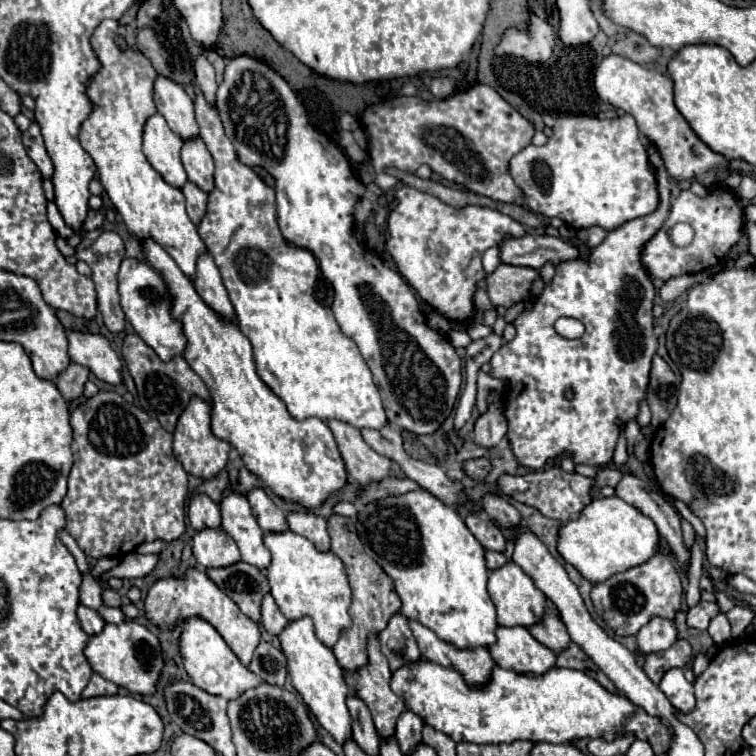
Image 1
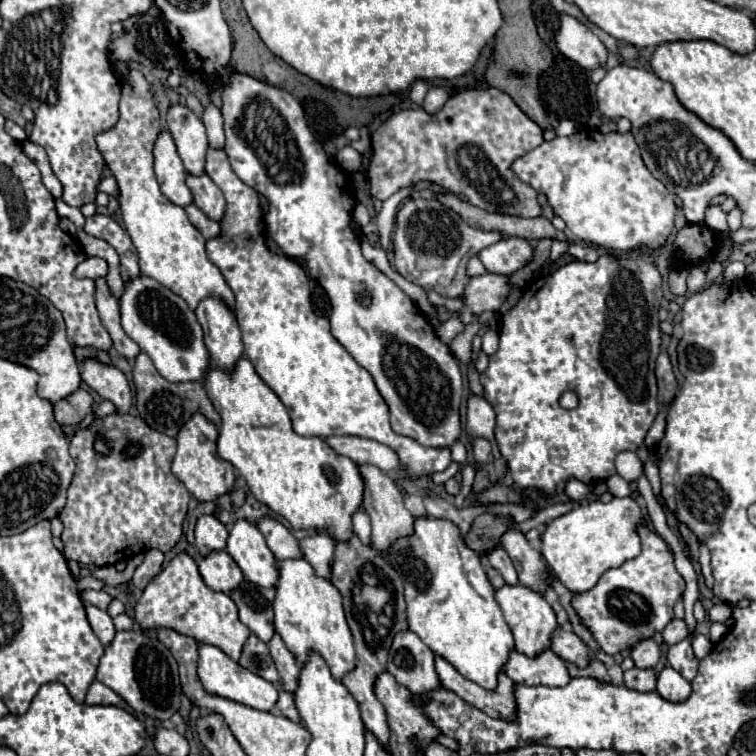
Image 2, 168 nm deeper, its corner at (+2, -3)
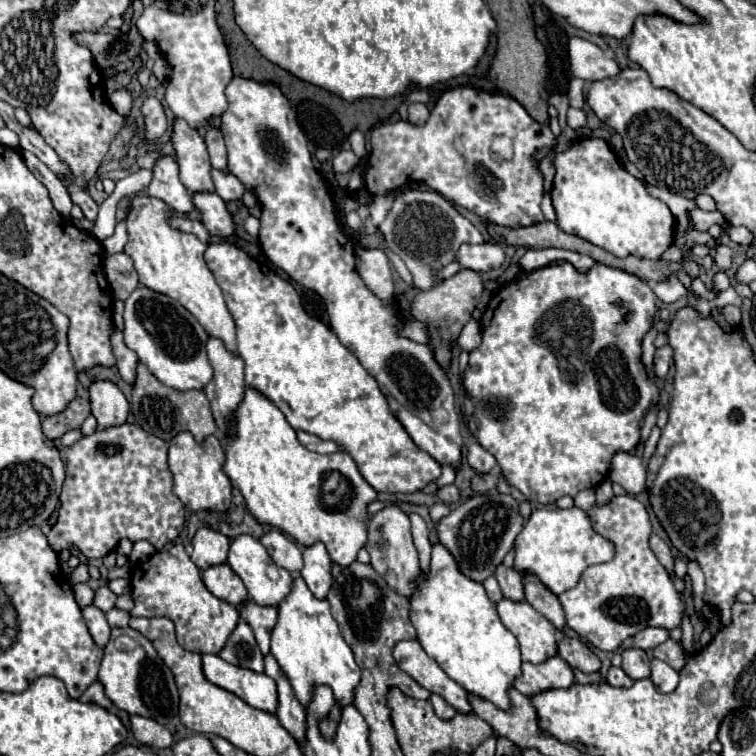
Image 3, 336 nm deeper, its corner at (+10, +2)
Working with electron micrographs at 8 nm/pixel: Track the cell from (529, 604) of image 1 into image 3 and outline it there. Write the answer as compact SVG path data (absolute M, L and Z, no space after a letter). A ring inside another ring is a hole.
M502 598L496 608L502 624L518 638L524 662L540 664L548 656L556 654L558 638L554 626L526 600L514 602L510 598Z

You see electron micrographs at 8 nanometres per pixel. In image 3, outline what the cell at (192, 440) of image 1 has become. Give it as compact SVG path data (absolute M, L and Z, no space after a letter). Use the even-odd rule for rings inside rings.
M182 430L170 440L168 468L172 472L174 492L190 510L226 510L230 506L232 484L230 478L222 472L222 464L224 450L216 436L208 436L202 442L196 442L188 430Z

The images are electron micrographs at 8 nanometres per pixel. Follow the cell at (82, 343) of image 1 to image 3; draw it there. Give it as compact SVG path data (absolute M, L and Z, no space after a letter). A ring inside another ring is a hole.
M94 380L90 384L92 414L98 420L98 428L108 428L112 424L124 424L128 418L128 400L120 388L110 380Z

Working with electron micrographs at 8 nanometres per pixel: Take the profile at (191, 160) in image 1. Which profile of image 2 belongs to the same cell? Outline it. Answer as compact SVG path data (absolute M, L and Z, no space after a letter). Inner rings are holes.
M188 175L186 183L194 195L194 205L200 211L208 213L208 217L212 217L214 221L220 221L226 211L226 201L222 191L216 187L216 183L208 175L200 175L200 177Z

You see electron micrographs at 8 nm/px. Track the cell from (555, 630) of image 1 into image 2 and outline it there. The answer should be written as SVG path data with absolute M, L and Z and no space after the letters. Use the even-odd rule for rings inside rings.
M556 629L554 637L552 637L552 647L550 647L558 657L562 657L568 663L574 663L578 667L588 667L590 663L590 655L588 655L588 647L584 645L584 641L576 635L576 633L566 633Z

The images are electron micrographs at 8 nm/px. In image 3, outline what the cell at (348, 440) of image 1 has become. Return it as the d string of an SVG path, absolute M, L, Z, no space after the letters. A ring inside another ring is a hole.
M398 502L382 508L376 512L370 522L368 522L368 542L366 550L370 554L370 564L384 576L388 586L396 588L402 596L410 596L414 592L414 578L420 574L420 564L418 564L418 552L412 544L412 534L410 534L410 520L400 508Z

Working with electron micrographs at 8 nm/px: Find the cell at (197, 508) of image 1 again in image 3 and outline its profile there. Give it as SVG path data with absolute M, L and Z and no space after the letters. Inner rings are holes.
M202 526L192 538L192 548L194 548L192 562L200 570L226 562L228 544L230 544L230 538L226 538L222 532L212 530L208 526Z

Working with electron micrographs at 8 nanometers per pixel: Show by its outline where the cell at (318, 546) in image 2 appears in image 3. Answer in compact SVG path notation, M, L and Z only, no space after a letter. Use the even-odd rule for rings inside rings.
M316 542L312 546L304 546L304 568L302 578L306 586L312 590L316 598L326 598L330 586L332 586L332 574L330 574L330 556L326 552L326 546L322 542Z

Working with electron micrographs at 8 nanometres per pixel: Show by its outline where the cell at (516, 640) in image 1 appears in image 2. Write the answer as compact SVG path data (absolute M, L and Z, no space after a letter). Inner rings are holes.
M546 649L536 659L530 659L518 651L510 653L508 663L504 665L504 673L518 685L554 685L564 687L572 677L568 677L566 663Z

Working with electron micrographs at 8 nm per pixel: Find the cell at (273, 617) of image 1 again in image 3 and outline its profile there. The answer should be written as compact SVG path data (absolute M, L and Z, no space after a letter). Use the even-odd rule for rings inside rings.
M268 652L264 656L266 662L266 674L276 682L278 686L278 710L276 716L280 724L302 744L304 742L304 728L306 728L306 708L298 702L288 678L284 676L282 668L274 660L274 656Z

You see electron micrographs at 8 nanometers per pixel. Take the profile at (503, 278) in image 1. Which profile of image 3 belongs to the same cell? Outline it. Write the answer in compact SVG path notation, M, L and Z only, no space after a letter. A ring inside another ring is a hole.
M464 268L458 274L454 274L452 278L434 286L432 290L416 294L416 298L412 302L412 314L414 314L416 320L422 320L424 324L428 324L428 330L432 334L432 350L434 350L434 356L440 362L442 368L448 368L450 356L452 356L450 344L458 338L464 324L470 320L472 310L480 304L482 292L484 292L482 276L474 270Z

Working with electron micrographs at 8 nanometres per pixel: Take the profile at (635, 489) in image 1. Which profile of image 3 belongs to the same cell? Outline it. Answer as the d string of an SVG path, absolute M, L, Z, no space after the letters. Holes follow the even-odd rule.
M590 488L590 490L584 490L580 492L576 498L574 498L574 504L578 508L584 508L584 510L590 510L594 504L596 504L596 492Z

